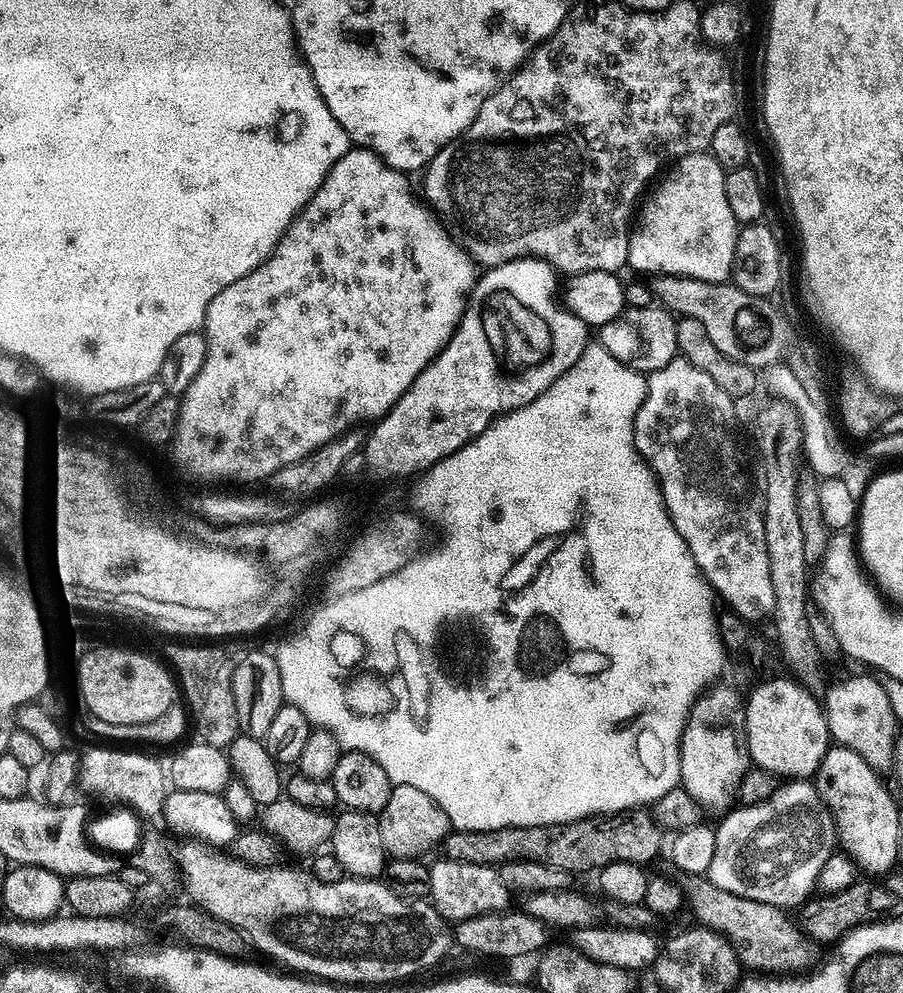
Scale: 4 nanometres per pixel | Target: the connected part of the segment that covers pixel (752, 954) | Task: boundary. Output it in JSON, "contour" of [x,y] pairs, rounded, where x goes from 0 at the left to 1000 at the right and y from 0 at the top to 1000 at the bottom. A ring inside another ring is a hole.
{"contour":[[[740,868],[733,876],[740,884],[746,883],[748,890],[753,894],[756,909],[761,917],[771,921],[770,930],[777,935],[800,942],[811,951],[821,972],[837,981],[877,981],[882,975],[882,967],[890,963],[893,944],[883,927],[877,926],[867,914],[858,914],[844,908],[835,908],[826,904],[817,904],[804,896],[795,896],[783,881],[774,882],[763,878],[751,877],[748,870]]]}

